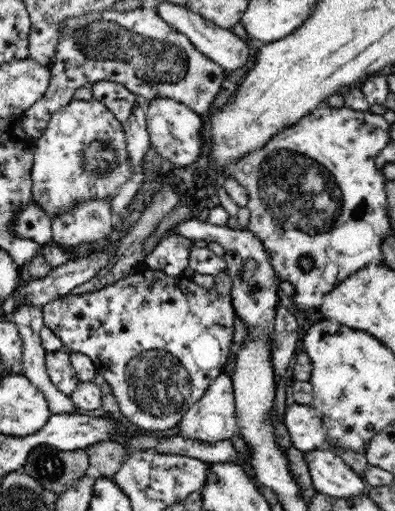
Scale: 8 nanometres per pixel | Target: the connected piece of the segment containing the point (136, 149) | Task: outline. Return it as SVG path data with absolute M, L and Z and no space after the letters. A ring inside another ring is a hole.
M139 97L136 100L136 106L130 112L130 116L122 122L133 170L138 169L139 165L142 164L142 158L144 158L148 146L151 145L147 129L147 102L143 97Z

